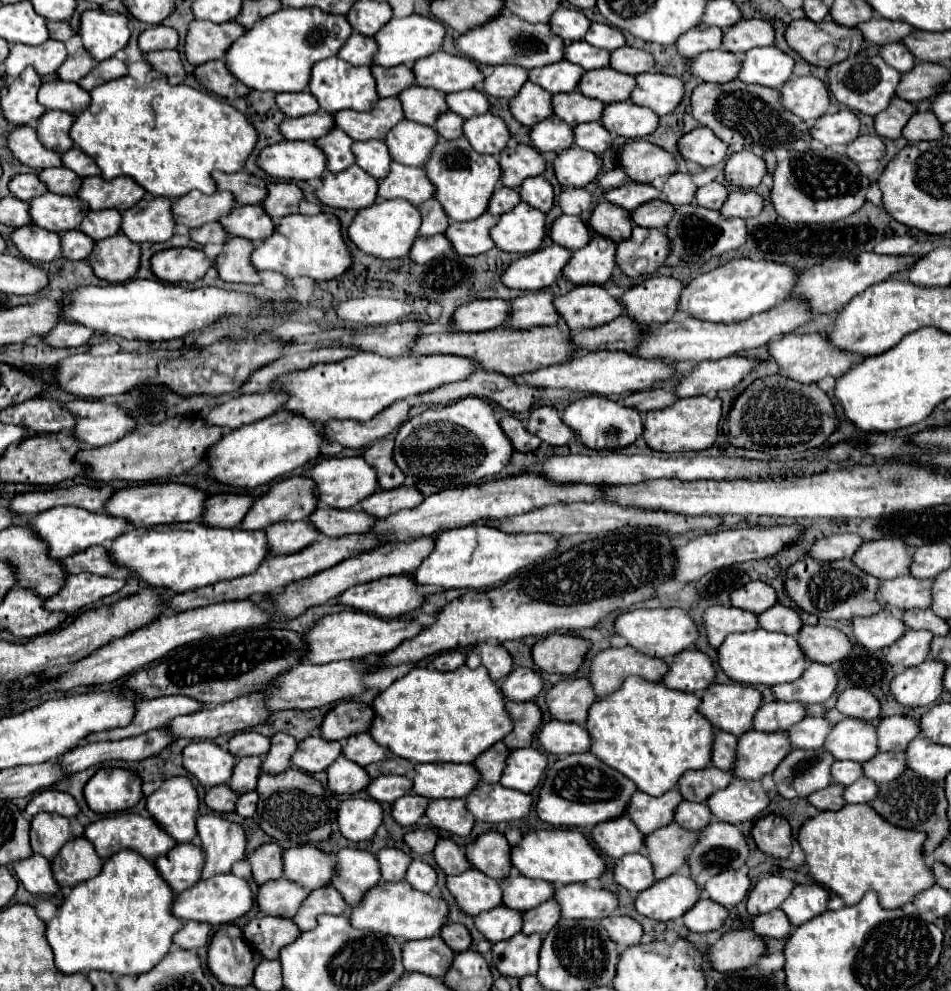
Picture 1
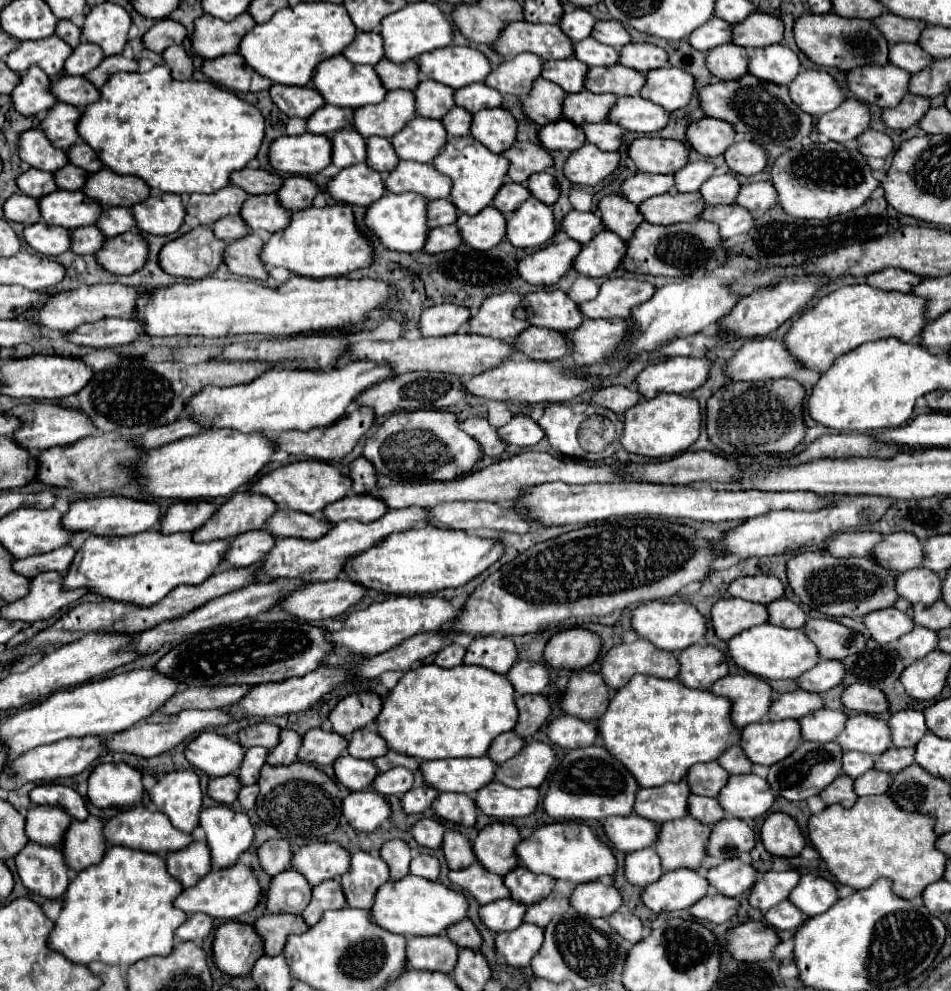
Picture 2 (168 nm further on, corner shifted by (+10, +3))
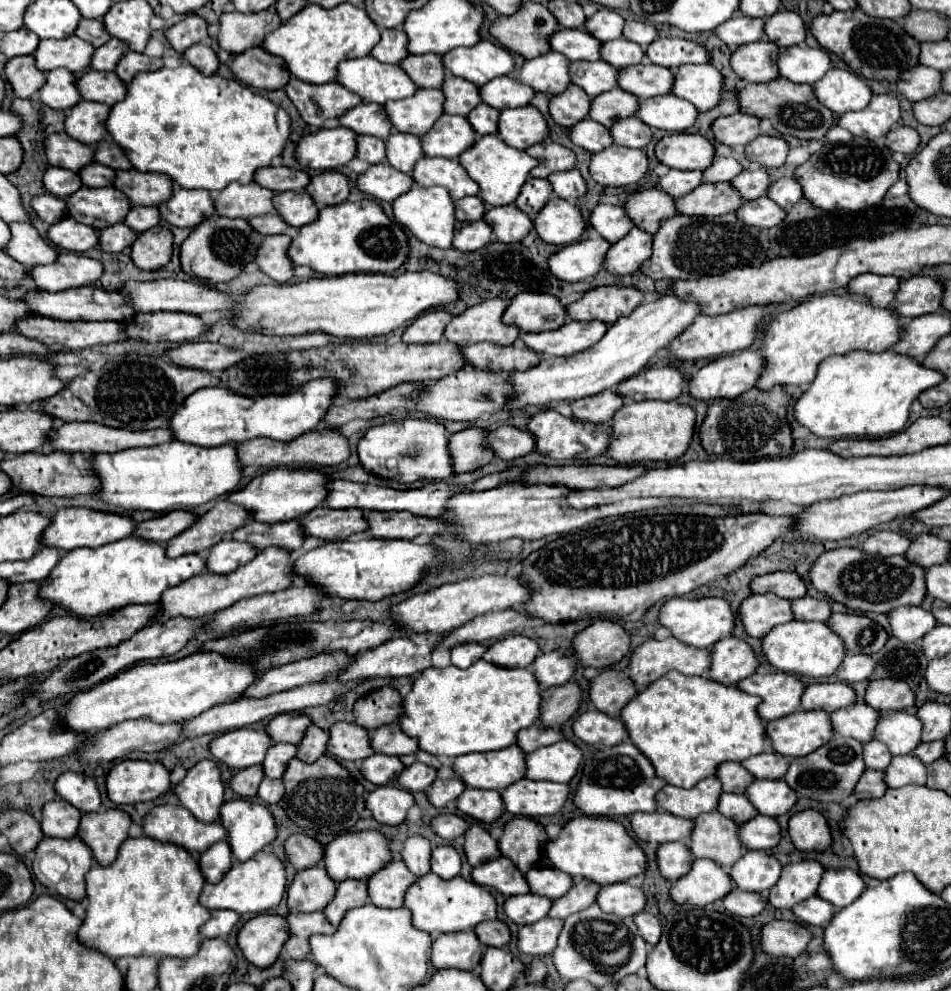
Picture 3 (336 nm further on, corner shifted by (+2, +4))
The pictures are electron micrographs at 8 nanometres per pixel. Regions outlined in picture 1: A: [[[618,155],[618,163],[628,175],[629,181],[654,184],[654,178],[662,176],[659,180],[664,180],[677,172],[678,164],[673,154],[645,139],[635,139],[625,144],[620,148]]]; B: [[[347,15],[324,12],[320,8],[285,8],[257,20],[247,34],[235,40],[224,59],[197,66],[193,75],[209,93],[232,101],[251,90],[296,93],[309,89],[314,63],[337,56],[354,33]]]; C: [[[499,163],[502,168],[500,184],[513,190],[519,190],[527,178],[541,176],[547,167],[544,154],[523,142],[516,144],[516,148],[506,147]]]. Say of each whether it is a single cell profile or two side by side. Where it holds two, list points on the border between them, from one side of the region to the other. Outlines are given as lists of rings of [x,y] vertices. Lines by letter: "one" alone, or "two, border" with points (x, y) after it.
A: one
B: two, border (224, 59), (228, 69), (251, 89)
C: one

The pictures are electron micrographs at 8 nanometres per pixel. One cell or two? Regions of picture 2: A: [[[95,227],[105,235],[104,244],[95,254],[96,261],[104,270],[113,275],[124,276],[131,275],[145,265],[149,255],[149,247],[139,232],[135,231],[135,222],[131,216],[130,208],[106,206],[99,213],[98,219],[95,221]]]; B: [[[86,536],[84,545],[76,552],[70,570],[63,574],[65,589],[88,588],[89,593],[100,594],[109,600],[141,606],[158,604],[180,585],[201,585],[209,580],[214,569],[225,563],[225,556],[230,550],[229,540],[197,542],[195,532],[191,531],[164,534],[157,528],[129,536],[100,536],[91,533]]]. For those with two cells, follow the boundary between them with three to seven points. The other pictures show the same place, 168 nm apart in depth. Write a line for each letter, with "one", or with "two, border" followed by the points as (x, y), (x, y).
A: two, border (134, 231), (126, 231), (105, 238)
B: one

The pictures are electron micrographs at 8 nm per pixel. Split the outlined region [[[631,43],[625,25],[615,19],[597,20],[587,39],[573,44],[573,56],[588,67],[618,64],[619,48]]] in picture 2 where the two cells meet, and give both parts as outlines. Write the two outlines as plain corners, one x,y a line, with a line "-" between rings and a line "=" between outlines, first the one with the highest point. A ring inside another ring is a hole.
615,19
597,20
591,32
592,38
603,45
621,48
631,43
631,38
625,25
=
592,36
573,44
573,56
588,67
618,64
619,48
603,45

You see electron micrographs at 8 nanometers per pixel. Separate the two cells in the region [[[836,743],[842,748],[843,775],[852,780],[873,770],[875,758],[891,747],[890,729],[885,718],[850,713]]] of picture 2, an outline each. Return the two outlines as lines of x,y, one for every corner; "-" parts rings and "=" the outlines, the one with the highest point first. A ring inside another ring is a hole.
850,713
836,743
843,752
858,751
870,756
880,756
891,747
890,729
885,718
870,714
=
858,751
843,752
841,765
843,775
850,777
852,780
860,775
873,770
875,756

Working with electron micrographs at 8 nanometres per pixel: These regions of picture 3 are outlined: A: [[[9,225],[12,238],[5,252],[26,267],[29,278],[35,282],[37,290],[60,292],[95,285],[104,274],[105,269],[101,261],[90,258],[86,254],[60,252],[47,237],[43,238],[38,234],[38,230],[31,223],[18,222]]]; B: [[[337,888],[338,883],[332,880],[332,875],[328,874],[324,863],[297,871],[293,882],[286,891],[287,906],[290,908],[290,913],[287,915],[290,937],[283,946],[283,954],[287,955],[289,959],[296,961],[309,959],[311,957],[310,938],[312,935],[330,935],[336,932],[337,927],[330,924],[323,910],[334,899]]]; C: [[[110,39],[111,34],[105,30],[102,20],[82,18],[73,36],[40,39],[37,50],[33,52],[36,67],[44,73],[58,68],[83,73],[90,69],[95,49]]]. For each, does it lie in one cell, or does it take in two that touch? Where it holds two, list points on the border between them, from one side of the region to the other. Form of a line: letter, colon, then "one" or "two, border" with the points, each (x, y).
A: two, border (60, 252), (52, 263), (33, 265), (27, 269)
B: two, border (290, 912), (306, 912), (322, 912)
C: two, border (74, 35), (85, 39), (95, 48)

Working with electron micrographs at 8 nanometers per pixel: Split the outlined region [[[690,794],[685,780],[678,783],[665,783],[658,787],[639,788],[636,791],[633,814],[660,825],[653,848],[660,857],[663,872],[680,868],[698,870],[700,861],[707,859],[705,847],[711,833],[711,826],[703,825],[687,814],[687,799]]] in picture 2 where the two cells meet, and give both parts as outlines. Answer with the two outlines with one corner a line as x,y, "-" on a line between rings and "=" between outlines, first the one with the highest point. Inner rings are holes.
686,781
665,783
636,791
633,814
659,825
687,815
687,799
690,789
=
688,814
680,819
666,821
666,823
661,824
653,848
660,857
663,872
675,871
680,868
698,870
700,861
702,859
706,861
707,859
705,847
710,833
711,826
703,825

